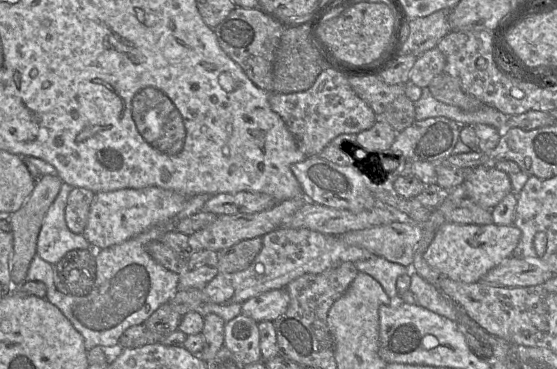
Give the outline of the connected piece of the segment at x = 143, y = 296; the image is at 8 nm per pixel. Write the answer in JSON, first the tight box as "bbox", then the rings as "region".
{"bbox":[26,194,211,352],"region":[[[198,194],[190,197],[187,205],[171,219],[159,223],[147,231],[110,248],[100,250],[96,256],[96,277],[92,290],[83,296],[63,294],[56,288],[53,266],[36,254],[29,266],[26,280],[46,285],[46,298],[55,305],[82,335],[88,352],[95,346],[115,348],[126,329],[143,324],[161,305],[169,303],[178,291],[179,274],[156,262],[146,251],[146,245],[167,232],[176,230],[178,223],[201,211],[211,195]]]}

